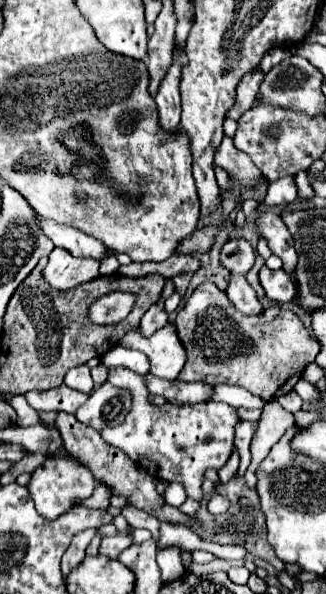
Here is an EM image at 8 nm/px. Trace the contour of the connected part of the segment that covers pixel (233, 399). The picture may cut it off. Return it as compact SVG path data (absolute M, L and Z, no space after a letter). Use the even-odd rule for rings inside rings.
M215 385L213 391L213 401L225 401L233 407L245 407L245 409L263 409L267 405L265 399L251 395L247 389L243 387L235 387L235 385Z

